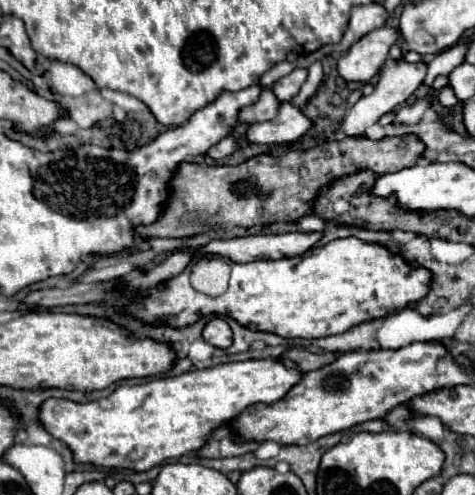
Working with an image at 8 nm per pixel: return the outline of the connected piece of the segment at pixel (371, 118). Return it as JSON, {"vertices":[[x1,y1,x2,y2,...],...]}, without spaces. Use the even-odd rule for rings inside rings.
{"vertices":[[389,60,387,66,381,70,381,80,375,86,373,94,371,96,363,96,351,110,347,110,347,114,343,118,343,124,341,124,341,130,347,136,363,136,367,126,375,124,383,114,391,112,397,104,403,104,423,84,425,74,427,74,427,64,425,62,407,64,405,60]]}

